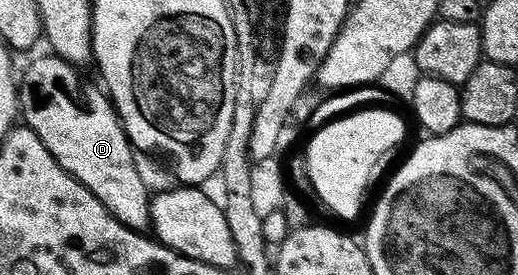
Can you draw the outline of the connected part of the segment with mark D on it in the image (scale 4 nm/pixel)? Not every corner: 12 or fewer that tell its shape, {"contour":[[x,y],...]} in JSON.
{"contour":[[56,55],[17,105],[70,177],[118,221],[151,224],[119,114]]}

